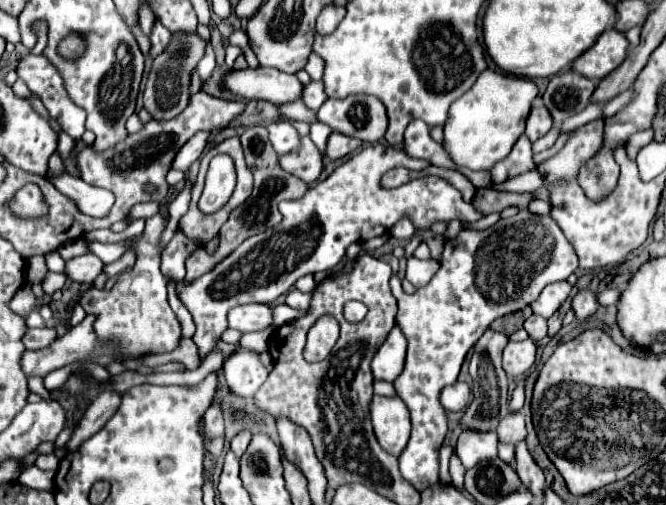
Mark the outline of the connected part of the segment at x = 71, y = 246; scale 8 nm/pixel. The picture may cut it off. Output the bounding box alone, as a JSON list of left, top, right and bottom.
[57,237,91,259]

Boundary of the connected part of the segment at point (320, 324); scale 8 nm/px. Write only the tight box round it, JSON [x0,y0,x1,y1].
[305,317,339,363]

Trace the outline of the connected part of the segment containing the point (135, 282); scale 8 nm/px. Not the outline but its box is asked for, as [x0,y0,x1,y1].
[81,211,181,357]

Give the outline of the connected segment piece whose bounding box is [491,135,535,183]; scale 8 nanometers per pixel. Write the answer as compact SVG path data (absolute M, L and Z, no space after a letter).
M521 135L519 141L515 143L515 147L511 149L509 157L505 157L505 161L499 161L491 169L491 179L493 179L493 183L501 183L501 181L521 175L533 167L535 167L535 163L533 163L533 153L531 153L531 141L525 135Z

